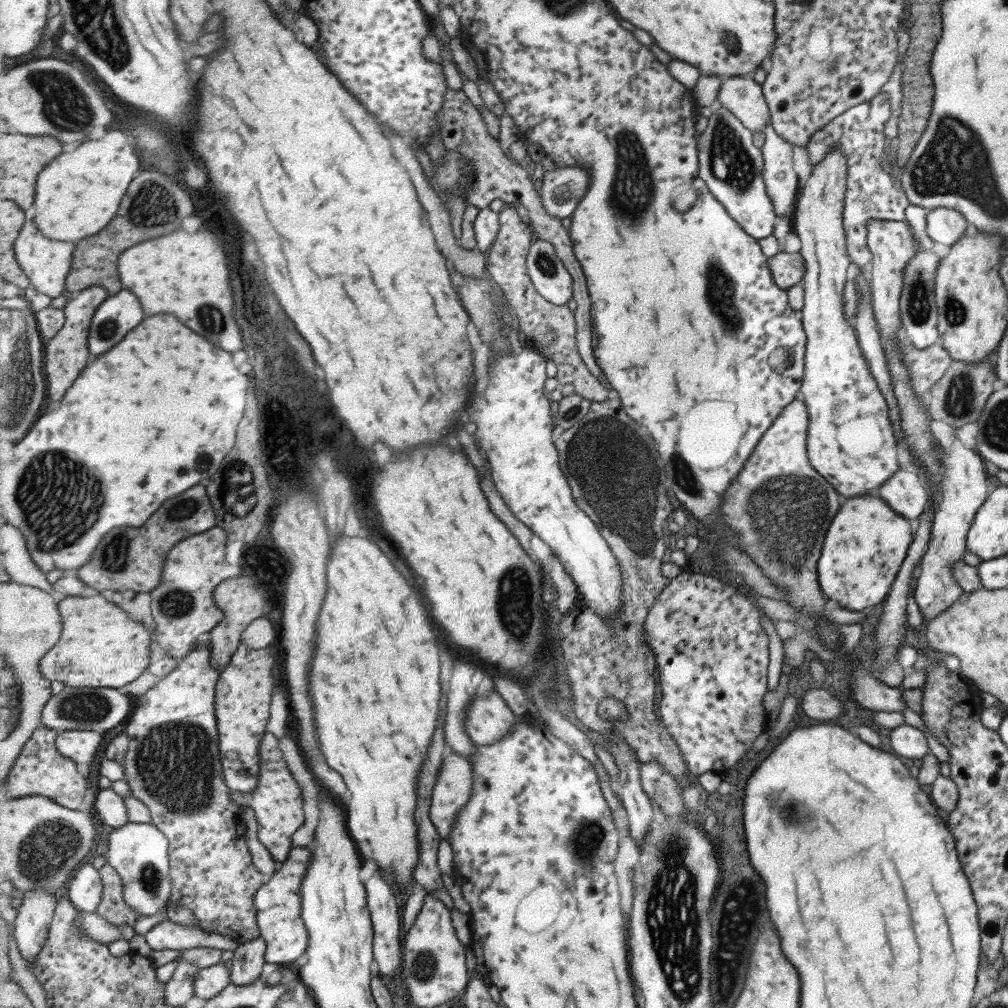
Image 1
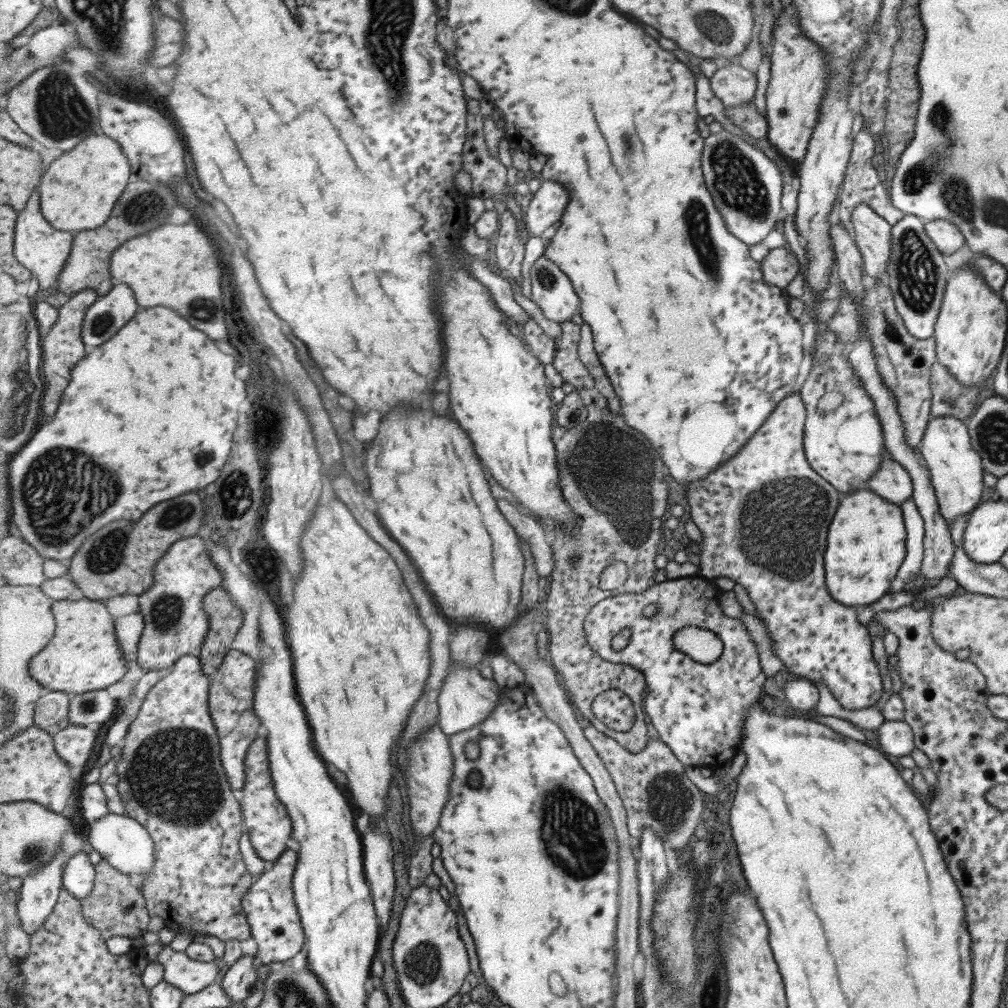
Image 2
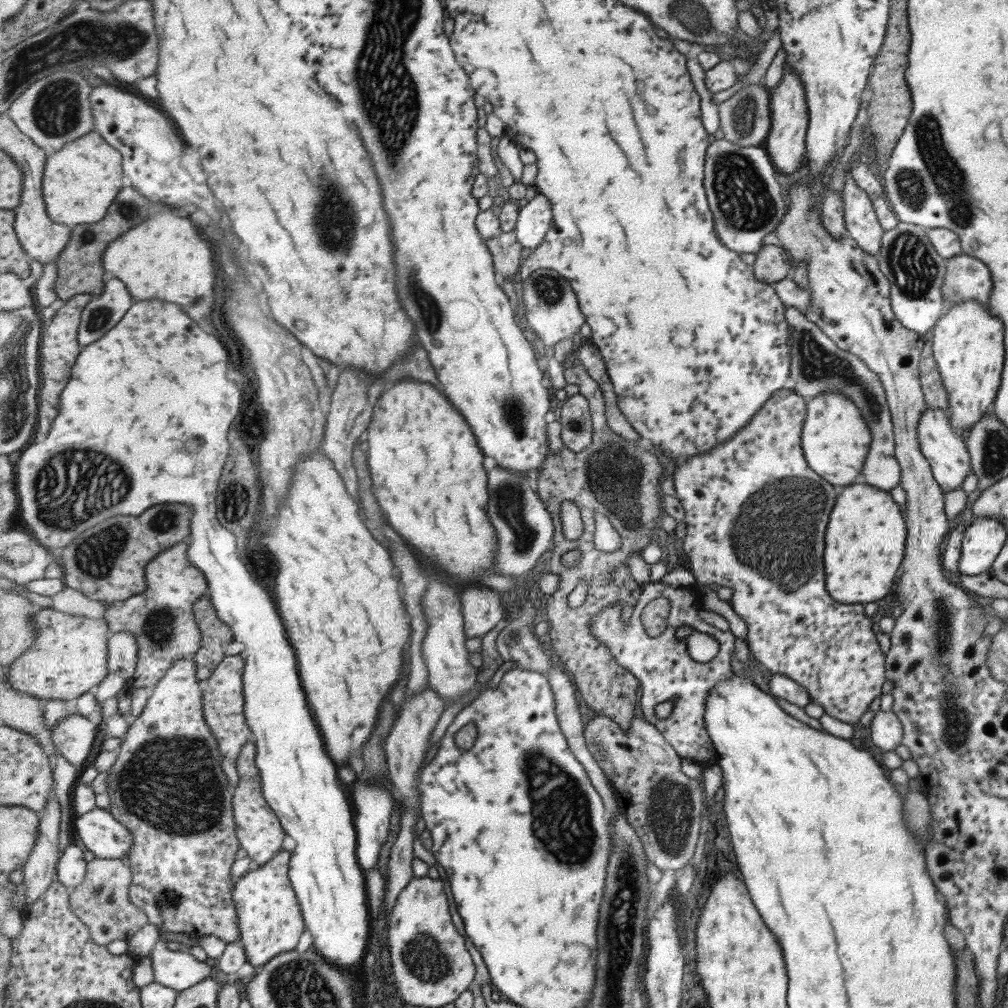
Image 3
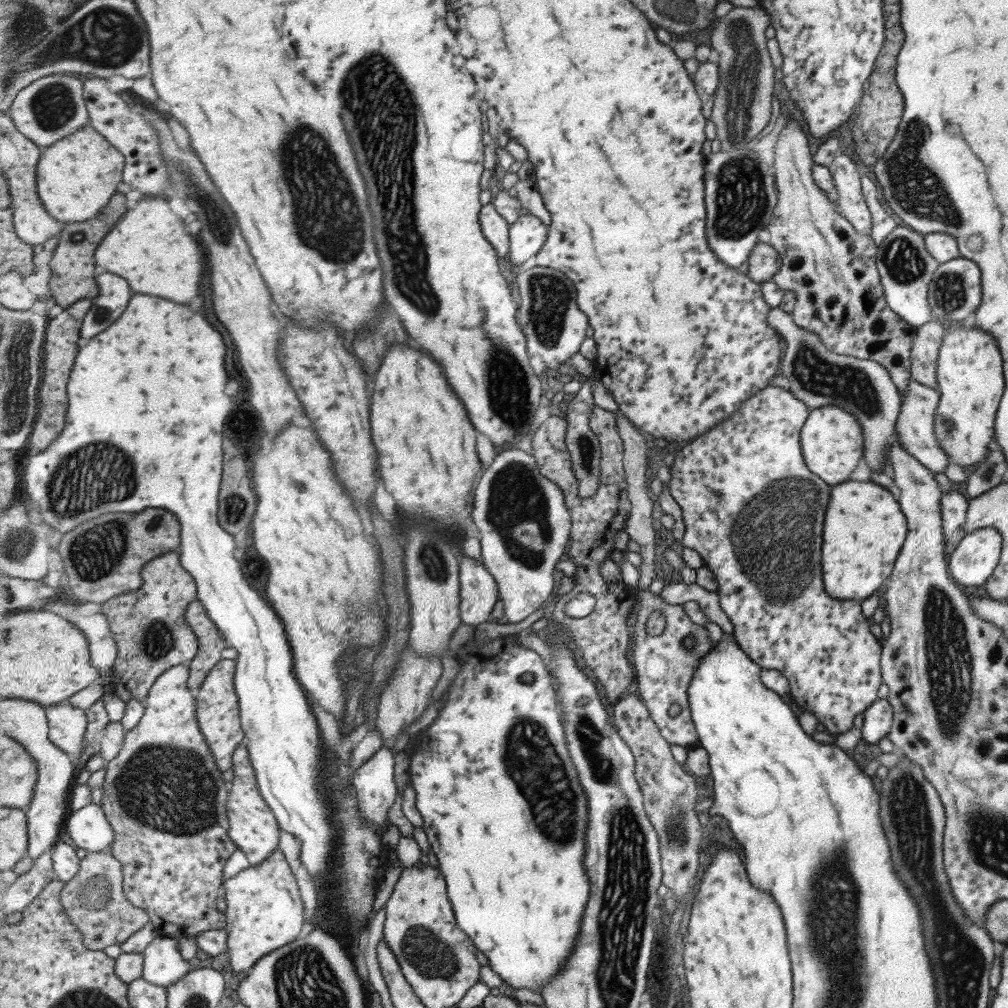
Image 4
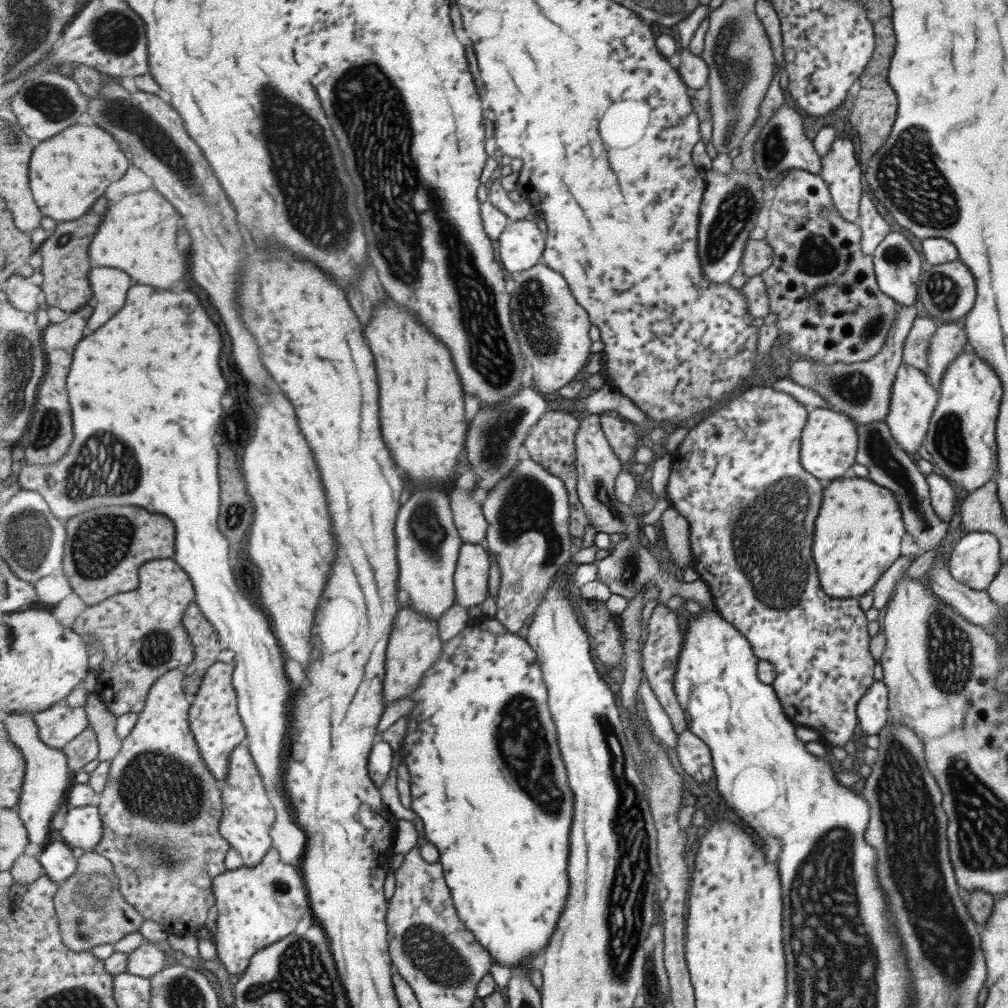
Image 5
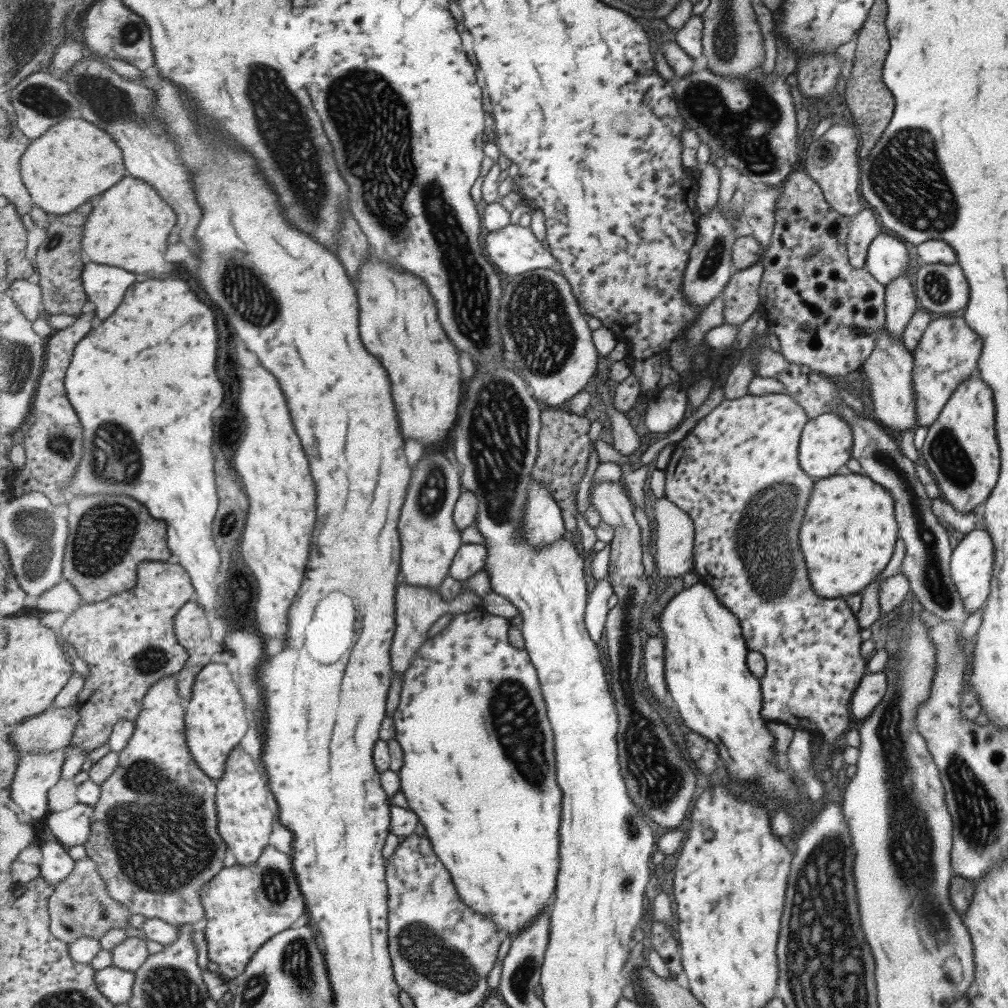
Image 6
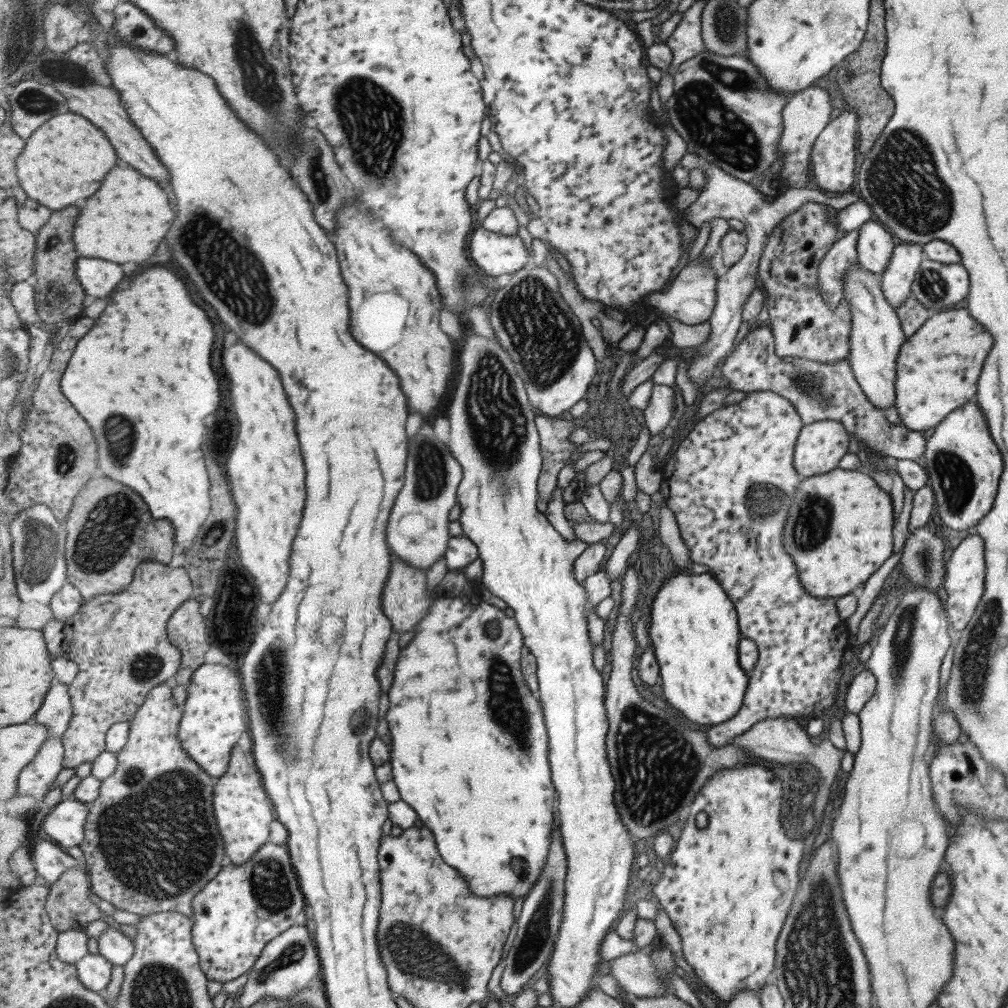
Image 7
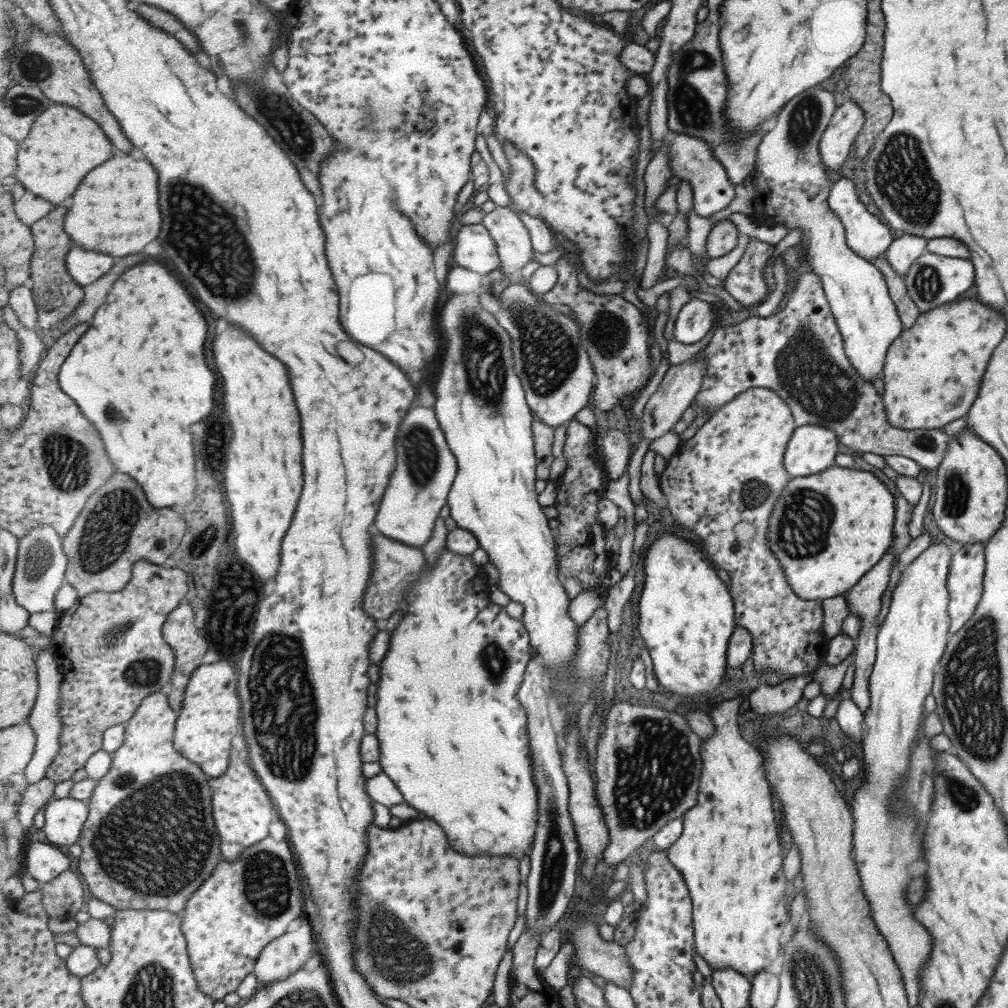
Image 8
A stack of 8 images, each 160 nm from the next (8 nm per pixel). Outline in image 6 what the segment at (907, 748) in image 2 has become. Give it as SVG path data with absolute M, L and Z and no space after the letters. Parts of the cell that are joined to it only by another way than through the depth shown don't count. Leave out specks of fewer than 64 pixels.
M882 672L865 673L850 696L849 710L854 718L863 720L880 701L885 692L885 675Z

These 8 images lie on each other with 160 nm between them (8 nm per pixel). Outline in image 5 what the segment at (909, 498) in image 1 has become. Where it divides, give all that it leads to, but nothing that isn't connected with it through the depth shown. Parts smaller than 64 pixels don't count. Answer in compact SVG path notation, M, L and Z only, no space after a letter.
M897 305L894 321L887 331L882 349L867 361L823 364L811 358L803 358L801 361L793 362L789 378L799 386L818 392L830 408L847 415L855 424L866 425L883 421L890 404L891 383L902 362L904 338L909 332L912 320L920 314L917 306Z

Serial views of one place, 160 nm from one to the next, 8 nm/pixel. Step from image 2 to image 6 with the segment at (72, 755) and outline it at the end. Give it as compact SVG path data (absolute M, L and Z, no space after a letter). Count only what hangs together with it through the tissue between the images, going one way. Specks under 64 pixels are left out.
M54 706L14 726L10 738L21 756L25 752L65 749L70 746L79 720L81 715L77 706Z

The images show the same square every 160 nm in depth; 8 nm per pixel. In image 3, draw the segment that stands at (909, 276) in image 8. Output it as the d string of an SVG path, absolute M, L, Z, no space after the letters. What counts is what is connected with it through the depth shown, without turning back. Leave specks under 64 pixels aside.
M964 252L946 259L939 287L944 305L951 307L964 300L986 304L991 287L988 268L981 261Z

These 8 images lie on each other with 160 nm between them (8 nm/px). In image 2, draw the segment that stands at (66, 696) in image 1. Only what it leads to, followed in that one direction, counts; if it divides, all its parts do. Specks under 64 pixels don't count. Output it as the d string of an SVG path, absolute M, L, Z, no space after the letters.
M95 690L75 694L70 704L70 719L73 725L101 724L115 716L117 700L107 690Z

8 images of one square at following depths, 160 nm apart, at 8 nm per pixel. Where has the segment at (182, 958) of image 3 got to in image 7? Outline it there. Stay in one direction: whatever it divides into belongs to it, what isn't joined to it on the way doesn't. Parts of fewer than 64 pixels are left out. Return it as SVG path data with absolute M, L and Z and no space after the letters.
M111 927L98 938L99 954L117 966L127 966L135 956L134 941L118 929Z

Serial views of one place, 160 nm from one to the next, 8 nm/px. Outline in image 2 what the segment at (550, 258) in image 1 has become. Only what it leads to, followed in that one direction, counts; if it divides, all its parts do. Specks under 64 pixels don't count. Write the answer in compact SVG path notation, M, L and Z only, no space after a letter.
M546 254L535 261L530 278L532 300L540 306L545 318L561 324L571 320L580 310L582 301L574 283L565 271L559 269L559 264L546 258Z

